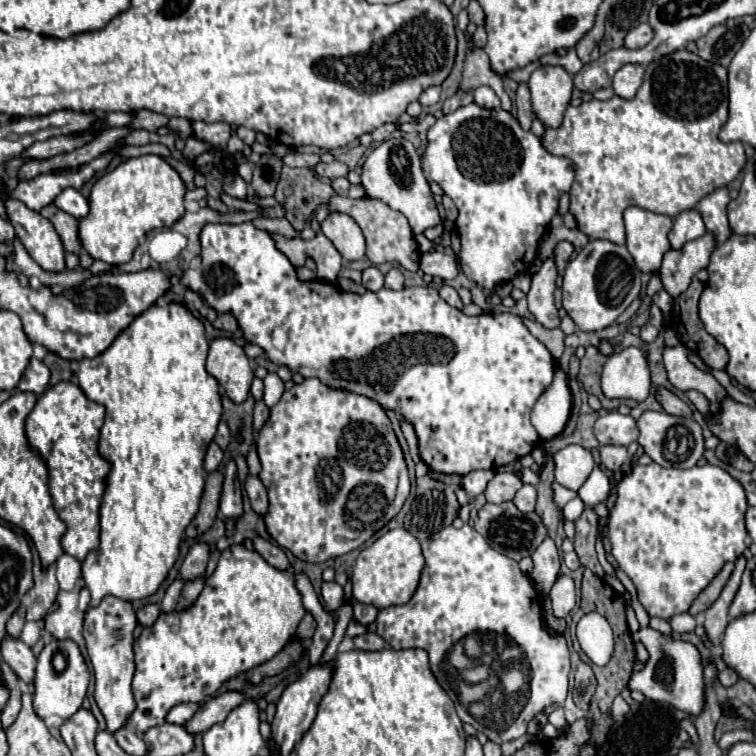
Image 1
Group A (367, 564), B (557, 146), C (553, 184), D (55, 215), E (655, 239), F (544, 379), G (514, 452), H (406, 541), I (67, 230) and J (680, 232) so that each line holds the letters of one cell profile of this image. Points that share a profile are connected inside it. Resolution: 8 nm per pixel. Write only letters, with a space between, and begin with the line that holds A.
A H
B
C
D I
E
F G
J

